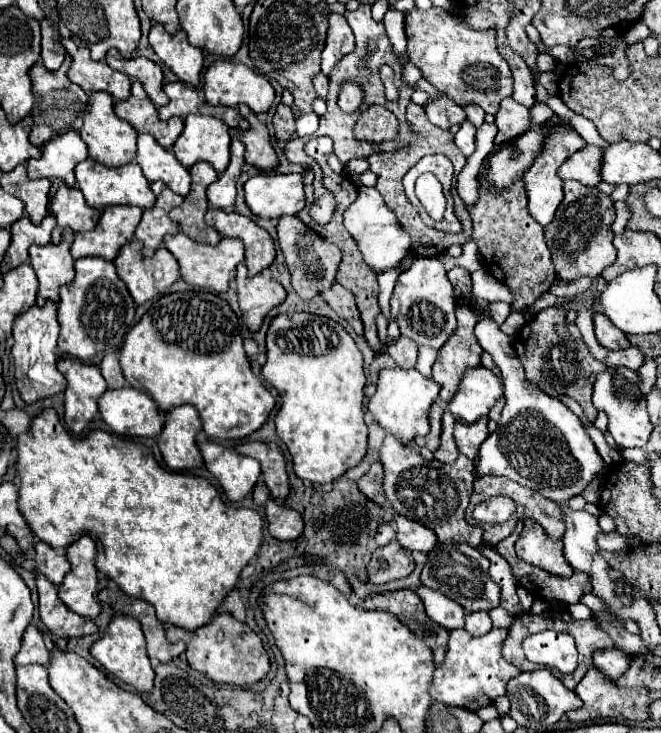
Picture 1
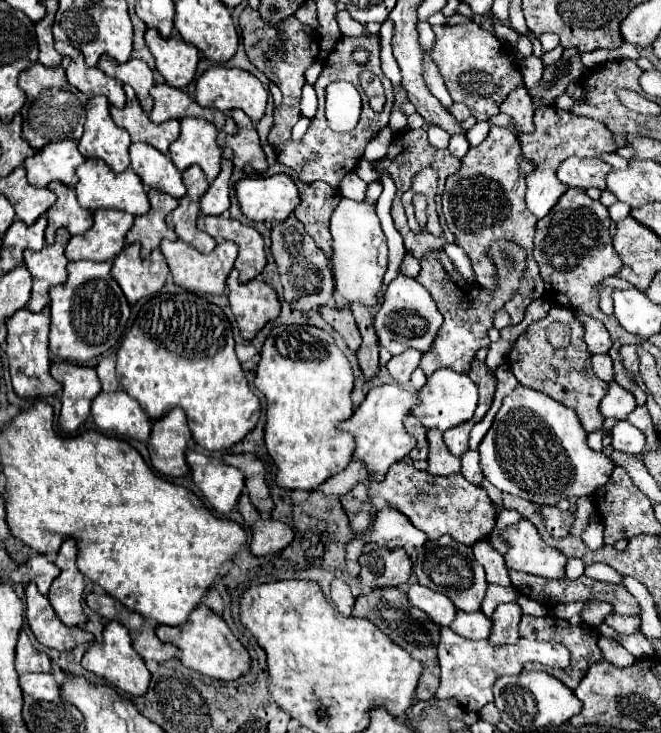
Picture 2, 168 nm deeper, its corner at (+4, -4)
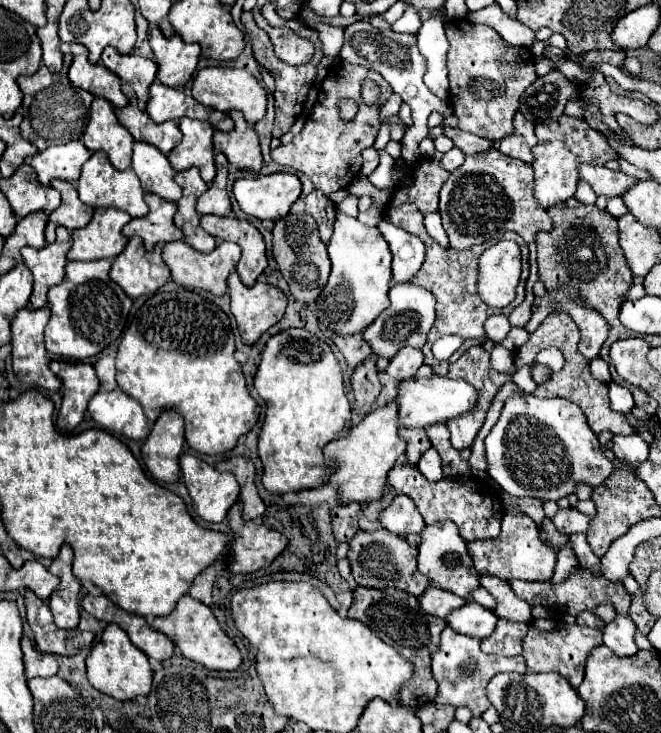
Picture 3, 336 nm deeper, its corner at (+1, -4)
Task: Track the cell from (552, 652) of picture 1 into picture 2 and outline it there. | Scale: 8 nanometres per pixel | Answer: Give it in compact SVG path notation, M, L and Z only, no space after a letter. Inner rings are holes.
M441 627L441 641L439 641L439 667L441 667L441 683L435 691L437 699L455 699L465 711L479 711L483 705L493 701L493 683L503 675L519 675L523 665L529 661L537 661L553 669L567 669L569 667L569 651L565 645L557 641L529 641L519 639L513 645L491 645L489 639L485 641L469 641L459 637L453 629Z

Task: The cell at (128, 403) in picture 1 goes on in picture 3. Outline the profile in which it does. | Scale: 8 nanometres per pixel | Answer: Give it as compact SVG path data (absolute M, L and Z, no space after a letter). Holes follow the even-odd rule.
M120 389L98 391L88 403L88 413L96 425L108 433L124 435L134 441L144 441L150 433L140 403Z

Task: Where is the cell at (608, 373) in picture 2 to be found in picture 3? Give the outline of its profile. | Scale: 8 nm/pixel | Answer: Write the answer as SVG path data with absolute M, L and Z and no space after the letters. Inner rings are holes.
M596 357L592 363L590 363L590 369L592 369L592 375L596 379L600 379L602 383L610 383L610 373L608 373L608 363L604 363L600 357Z

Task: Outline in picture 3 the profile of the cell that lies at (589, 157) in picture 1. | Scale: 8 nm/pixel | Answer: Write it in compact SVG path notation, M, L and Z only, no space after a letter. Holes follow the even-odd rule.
M580 165L580 177L594 189L596 195L604 195L608 199L622 197L630 185L638 181L636 177L628 177L622 171L610 171L596 165Z

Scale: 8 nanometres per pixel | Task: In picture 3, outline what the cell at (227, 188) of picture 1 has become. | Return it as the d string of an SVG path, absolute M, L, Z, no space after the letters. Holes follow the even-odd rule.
M216 153L216 177L210 183L208 191L198 199L198 213L206 215L230 215L230 197L226 191L226 177L228 177L228 159L224 153Z

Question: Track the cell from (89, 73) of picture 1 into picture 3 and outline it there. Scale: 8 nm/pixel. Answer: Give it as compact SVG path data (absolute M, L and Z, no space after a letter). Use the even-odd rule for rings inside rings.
M62 43L62 51L74 55L74 61L68 69L68 79L76 87L92 93L94 97L108 99L114 107L124 107L128 103L120 91L120 77L116 77L104 65L92 65L88 61L88 49L84 49L84 45Z

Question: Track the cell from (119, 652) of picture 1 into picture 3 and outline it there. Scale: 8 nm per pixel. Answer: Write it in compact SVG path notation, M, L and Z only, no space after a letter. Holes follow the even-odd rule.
M108 625L102 633L100 643L96 643L86 657L88 681L100 693L106 693L118 701L130 701L138 695L148 695L152 685L152 669L148 665L148 657L128 641L128 635L118 625Z

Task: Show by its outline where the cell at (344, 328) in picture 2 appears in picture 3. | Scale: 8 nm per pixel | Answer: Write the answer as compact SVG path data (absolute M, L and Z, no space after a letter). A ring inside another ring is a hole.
M334 335L334 345L340 349L340 353L346 357L346 365L348 369L356 369L358 365L362 365L370 355L372 349L370 345L364 341L362 335Z

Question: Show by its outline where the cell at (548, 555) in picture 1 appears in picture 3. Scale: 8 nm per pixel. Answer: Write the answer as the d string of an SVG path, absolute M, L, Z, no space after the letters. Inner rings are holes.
M506 513L502 519L502 533L496 539L470 541L466 543L466 547L478 575L484 575L488 571L490 575L500 577L502 581L512 581L512 579L548 581L556 565L556 553L538 539L538 529L534 521L526 515Z

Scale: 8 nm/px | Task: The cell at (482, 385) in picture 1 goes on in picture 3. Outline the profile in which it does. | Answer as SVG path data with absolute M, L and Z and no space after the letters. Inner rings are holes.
M434 375L430 379L412 377L398 383L398 423L402 427L428 427L440 421L448 421L460 413L466 413L476 403L476 391L462 379L448 379Z

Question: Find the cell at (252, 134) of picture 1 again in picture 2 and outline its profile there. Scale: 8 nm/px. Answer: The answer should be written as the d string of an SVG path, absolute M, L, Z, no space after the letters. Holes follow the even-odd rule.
M235 109L231 117L235 119L237 127L239 127L237 135L225 137L225 145L231 147L235 153L233 163L241 169L253 169L257 173L265 173L269 165L267 165L265 153L261 149L259 133L257 133L253 121L241 109Z

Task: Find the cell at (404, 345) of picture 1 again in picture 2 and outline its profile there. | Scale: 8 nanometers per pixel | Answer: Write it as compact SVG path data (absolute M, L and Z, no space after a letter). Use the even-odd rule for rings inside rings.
M407 349L405 353L391 357L385 367L389 369L391 377L393 377L397 383L405 385L405 383L409 383L411 373L419 367L419 361L421 361L421 353L419 353L417 349Z

